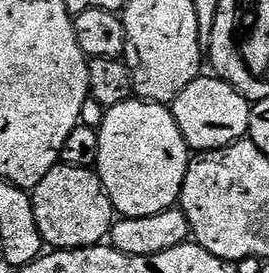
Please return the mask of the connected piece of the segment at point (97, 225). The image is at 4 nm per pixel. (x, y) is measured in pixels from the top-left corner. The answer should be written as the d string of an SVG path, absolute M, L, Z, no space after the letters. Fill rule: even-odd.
M62 164L54 166L30 191L31 203L33 204L33 216L37 216L37 228L41 232L44 243L56 250L83 250L87 246L100 245L110 235L111 225L117 221L117 211L111 205L109 196L103 187L103 181L94 169L73 168Z

